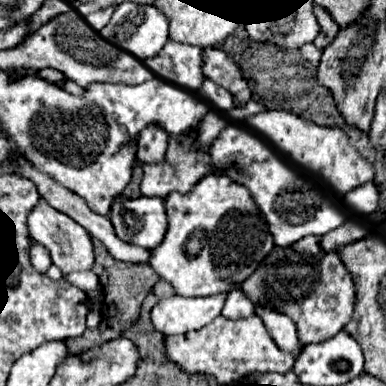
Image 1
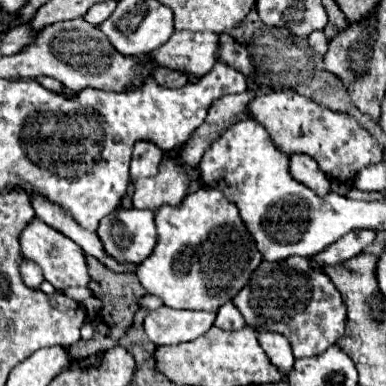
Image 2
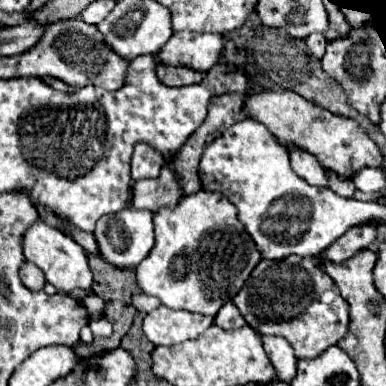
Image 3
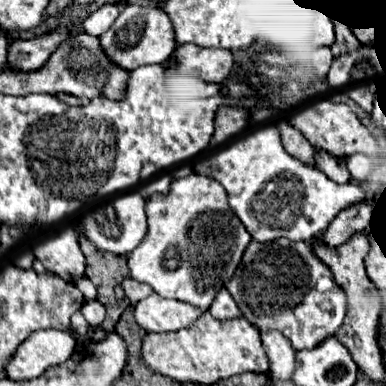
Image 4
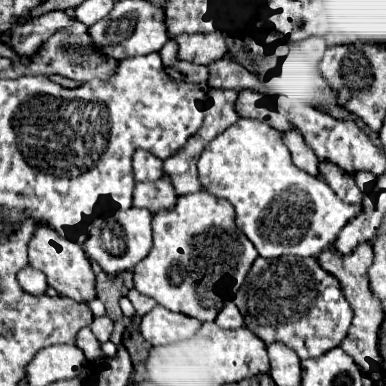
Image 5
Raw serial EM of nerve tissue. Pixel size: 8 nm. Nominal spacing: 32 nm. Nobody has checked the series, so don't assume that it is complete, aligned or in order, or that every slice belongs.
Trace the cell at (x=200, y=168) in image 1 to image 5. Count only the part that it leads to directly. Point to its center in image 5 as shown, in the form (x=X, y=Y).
(x=156, y=196)

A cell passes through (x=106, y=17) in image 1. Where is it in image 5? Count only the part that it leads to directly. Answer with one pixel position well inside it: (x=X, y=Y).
(x=93, y=10)

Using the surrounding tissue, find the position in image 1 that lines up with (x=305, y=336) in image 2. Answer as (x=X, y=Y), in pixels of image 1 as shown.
(x=314, y=322)

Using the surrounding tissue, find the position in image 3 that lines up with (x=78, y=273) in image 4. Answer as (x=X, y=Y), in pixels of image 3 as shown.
(x=87, y=291)

